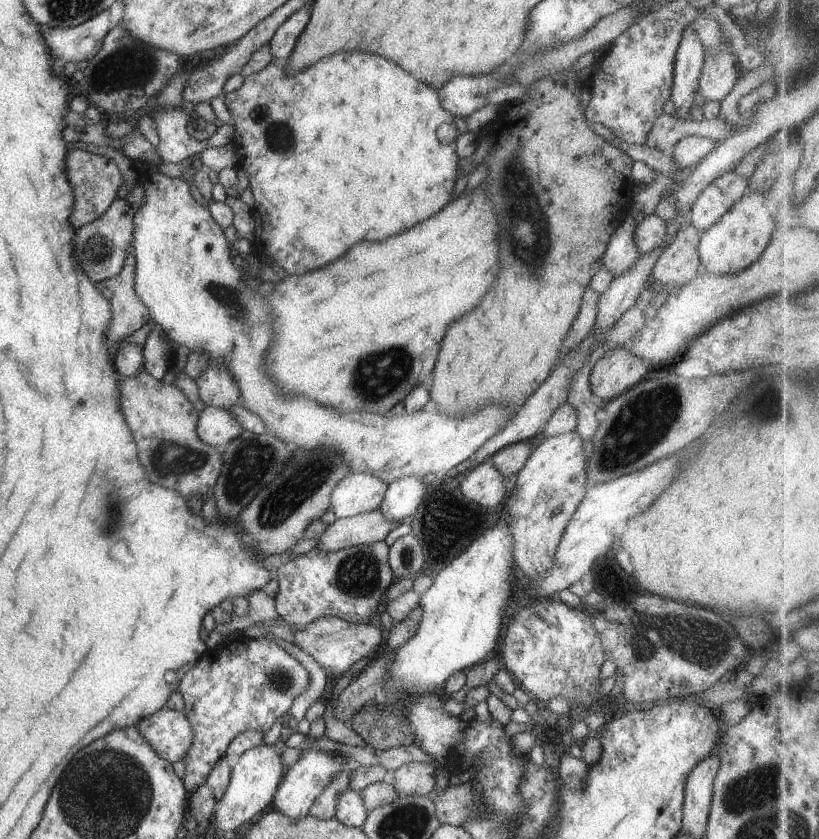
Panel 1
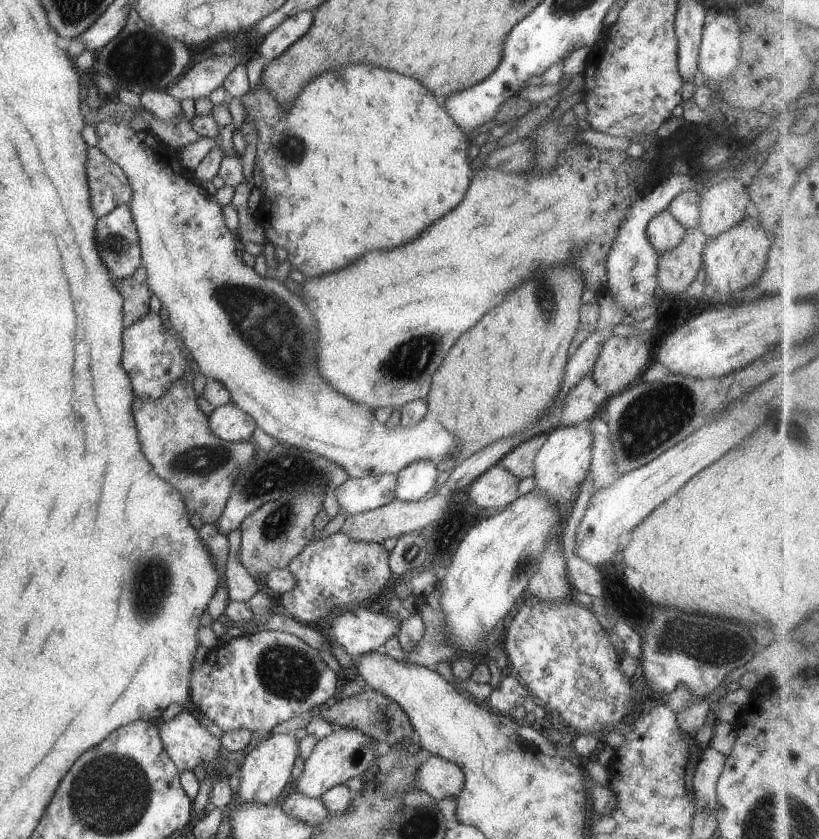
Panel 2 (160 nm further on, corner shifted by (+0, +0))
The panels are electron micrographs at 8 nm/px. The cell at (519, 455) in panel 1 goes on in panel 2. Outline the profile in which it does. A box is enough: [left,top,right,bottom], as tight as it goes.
[498,432,548,481]

